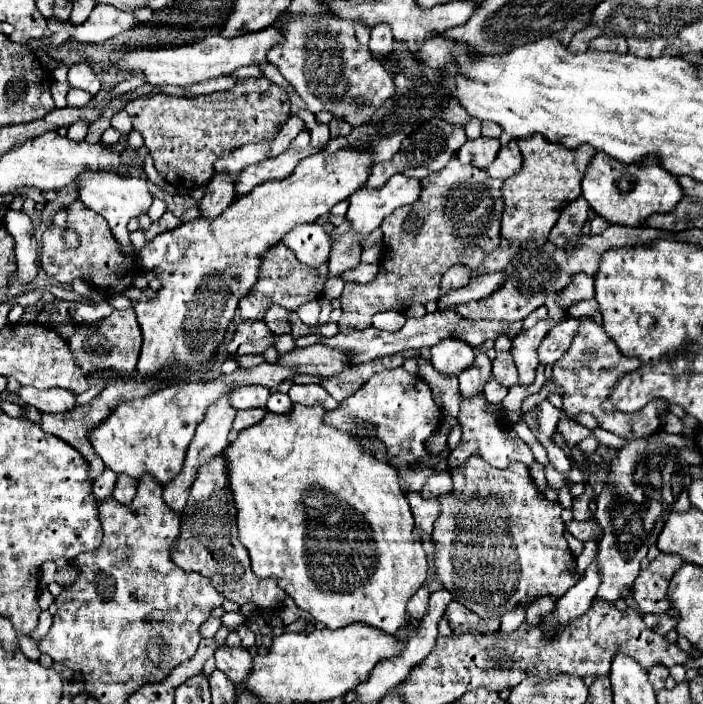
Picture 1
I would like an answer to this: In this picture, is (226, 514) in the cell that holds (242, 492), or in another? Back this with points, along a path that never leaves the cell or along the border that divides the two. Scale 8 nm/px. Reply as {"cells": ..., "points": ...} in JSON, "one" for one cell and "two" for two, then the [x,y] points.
{"cells":"two","points":[[222,454],[223,459],[226,460],[230,492],[233,494],[234,504],[237,508],[239,541],[248,551],[253,573],[259,579],[275,578]]}

